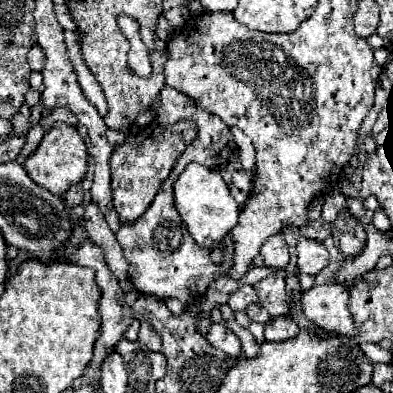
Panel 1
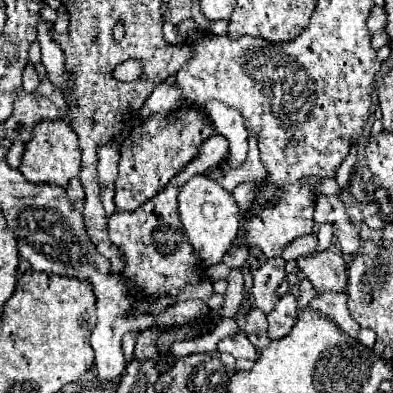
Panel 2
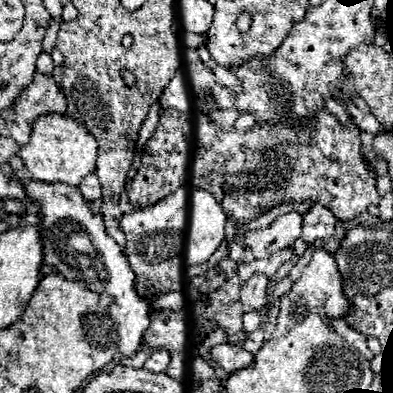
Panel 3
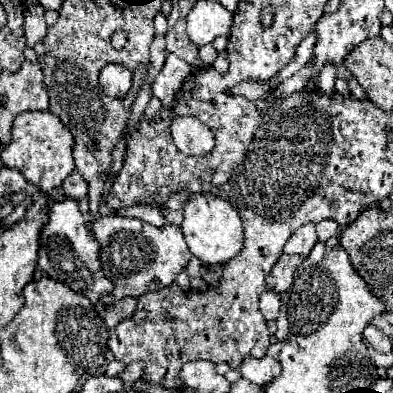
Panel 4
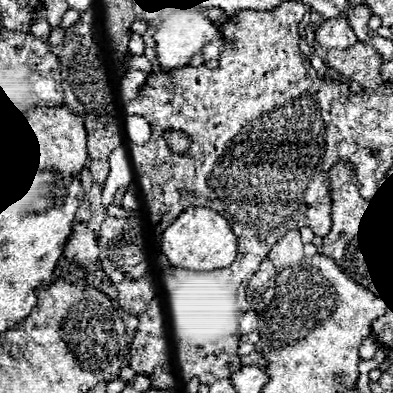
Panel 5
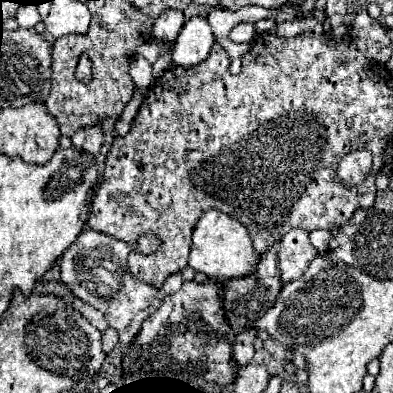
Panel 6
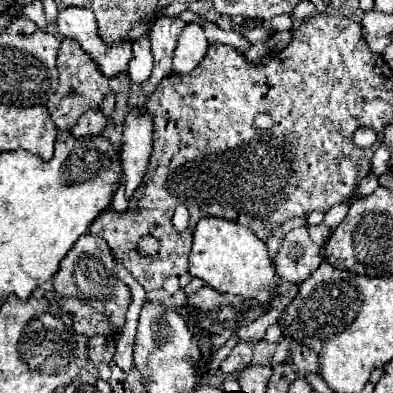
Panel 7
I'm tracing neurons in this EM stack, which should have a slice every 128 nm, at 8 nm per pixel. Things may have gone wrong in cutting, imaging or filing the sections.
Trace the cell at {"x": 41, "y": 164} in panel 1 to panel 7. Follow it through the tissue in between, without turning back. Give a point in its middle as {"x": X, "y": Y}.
{"x": 30, "y": 129}

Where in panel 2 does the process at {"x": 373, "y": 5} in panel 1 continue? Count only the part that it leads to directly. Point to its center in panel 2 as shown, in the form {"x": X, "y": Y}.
{"x": 377, "y": 18}

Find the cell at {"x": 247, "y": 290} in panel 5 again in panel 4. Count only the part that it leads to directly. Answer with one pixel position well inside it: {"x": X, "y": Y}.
{"x": 282, "y": 278}

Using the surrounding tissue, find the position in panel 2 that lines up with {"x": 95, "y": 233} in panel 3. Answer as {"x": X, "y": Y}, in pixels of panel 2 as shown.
{"x": 80, "y": 234}

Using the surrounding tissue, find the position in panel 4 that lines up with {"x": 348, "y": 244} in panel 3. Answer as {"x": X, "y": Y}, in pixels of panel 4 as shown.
{"x": 361, "y": 243}

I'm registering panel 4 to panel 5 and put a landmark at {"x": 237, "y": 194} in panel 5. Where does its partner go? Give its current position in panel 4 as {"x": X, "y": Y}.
{"x": 253, "y": 191}

